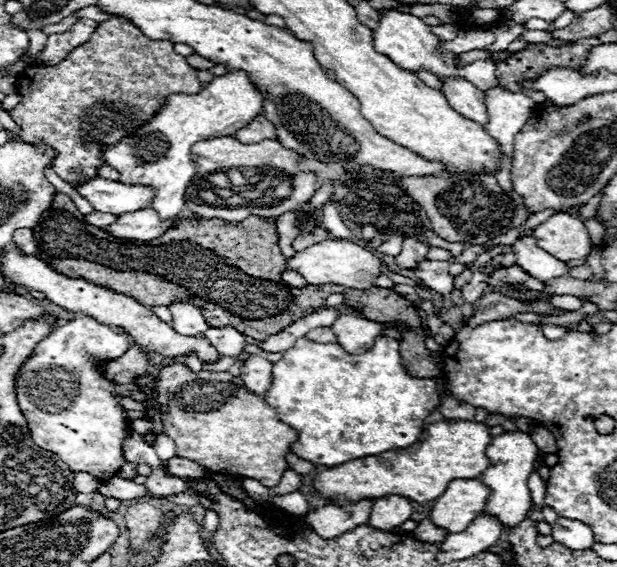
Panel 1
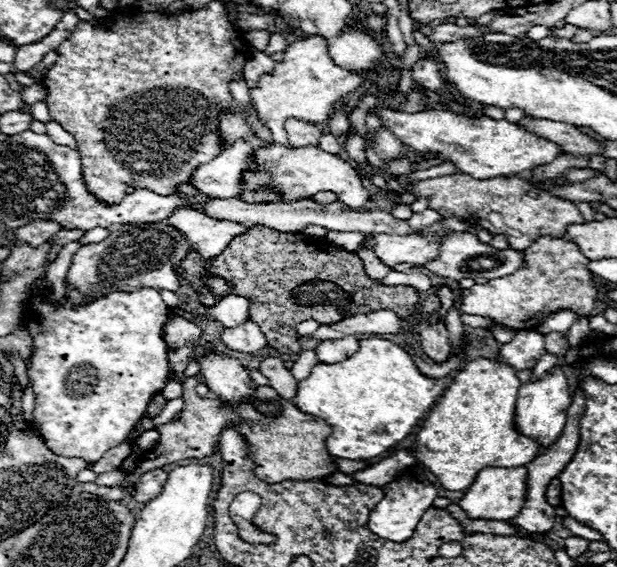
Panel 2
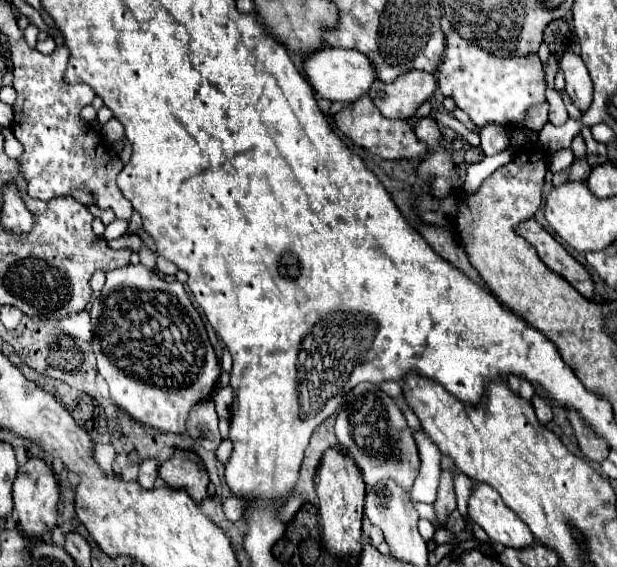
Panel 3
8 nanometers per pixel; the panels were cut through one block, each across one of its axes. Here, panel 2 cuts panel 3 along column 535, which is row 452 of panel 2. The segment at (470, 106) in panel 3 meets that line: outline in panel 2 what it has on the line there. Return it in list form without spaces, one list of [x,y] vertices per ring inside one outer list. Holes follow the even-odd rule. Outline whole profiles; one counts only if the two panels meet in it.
[[[142,288],[134,294],[110,292],[88,304],[82,302],[78,292],[68,292],[60,302],[50,302],[44,294],[36,294],[32,302],[28,302],[24,326],[34,340],[28,368],[36,394],[34,420],[46,446],[54,454],[64,458],[82,458],[84,462],[94,464],[108,448],[120,446],[130,436],[132,428],[140,418],[144,418],[150,398],[162,392],[170,380],[168,346],[162,336],[162,326],[168,314],[170,308],[154,288]]]

